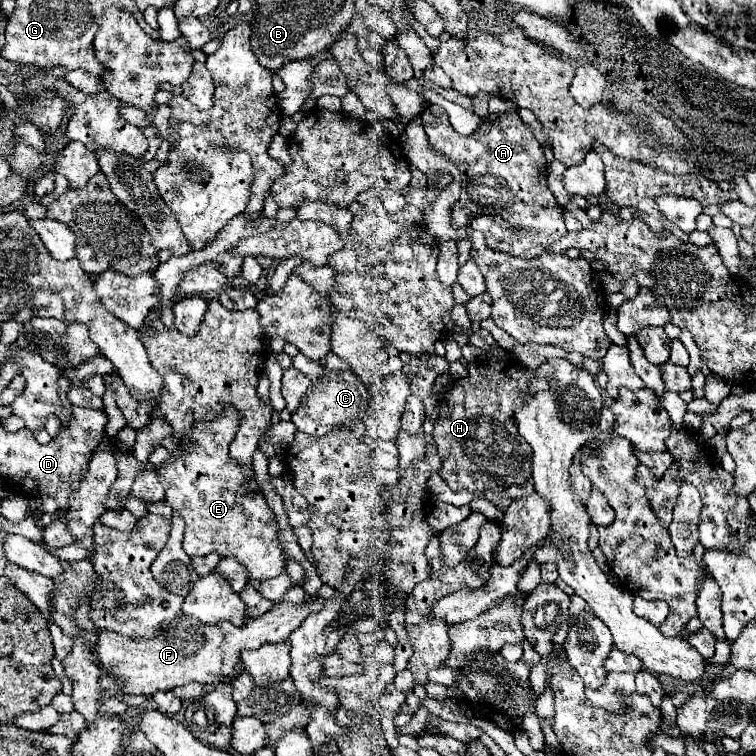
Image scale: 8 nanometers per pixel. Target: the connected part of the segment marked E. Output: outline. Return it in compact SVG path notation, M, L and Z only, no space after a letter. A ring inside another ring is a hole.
M222 406L220 418L216 420L202 420L194 422L192 428L186 430L182 440L178 440L180 454L170 454L170 458L158 466L158 476L166 490L166 504L184 516L184 550L190 558L194 556L206 556L210 552L218 552L222 558L234 556L238 558L250 572L250 578L254 580L268 580L286 570L284 554L278 546L278 524L274 520L274 514L270 506L266 504L266 498L262 490L258 488L254 480L254 470L250 466L244 466L240 462L234 462L234 458L228 452L230 442L234 440L238 432L238 422L242 414L234 406Z

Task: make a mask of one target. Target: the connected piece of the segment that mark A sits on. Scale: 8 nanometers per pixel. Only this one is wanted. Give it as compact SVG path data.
M434 104L422 112L422 122L430 146L448 156L462 174L462 196L452 210L452 226L468 226L468 222L480 214L494 214L518 230L534 228L556 240L568 234L562 208L546 182L544 150L534 138L532 128L526 126L516 112L500 114L500 120L492 122L492 130L484 138L458 134L450 126L448 116Z

